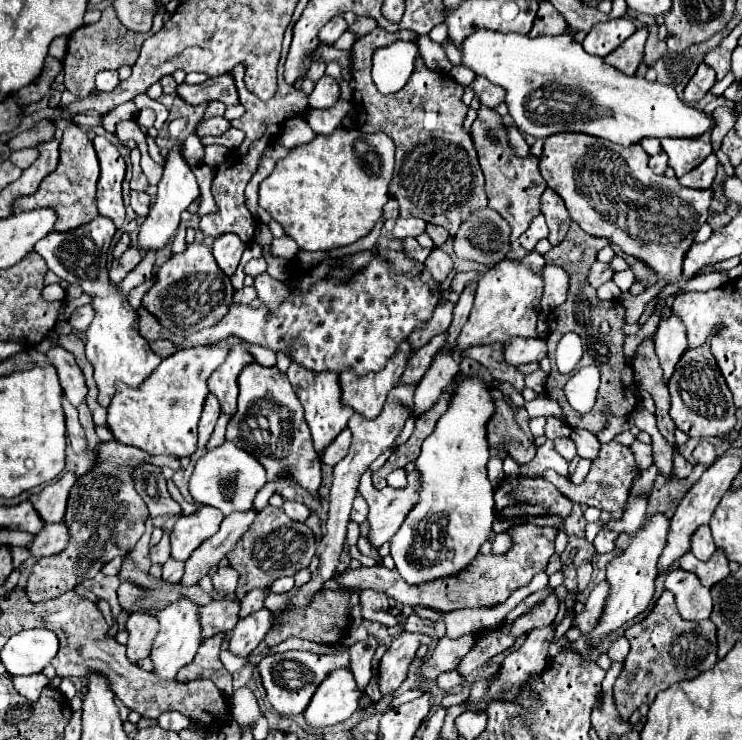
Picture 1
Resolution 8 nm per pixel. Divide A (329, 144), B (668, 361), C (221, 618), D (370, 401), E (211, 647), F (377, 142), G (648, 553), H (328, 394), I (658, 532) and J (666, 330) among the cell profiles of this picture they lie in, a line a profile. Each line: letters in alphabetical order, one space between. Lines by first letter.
A F
B J
C
D
E
G I
H

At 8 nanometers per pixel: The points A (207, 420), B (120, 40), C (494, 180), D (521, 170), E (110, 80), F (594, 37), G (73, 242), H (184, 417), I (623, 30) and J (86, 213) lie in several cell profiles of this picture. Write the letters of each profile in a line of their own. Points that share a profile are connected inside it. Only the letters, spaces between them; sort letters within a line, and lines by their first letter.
A
B
C D
E
F I
G
H
J

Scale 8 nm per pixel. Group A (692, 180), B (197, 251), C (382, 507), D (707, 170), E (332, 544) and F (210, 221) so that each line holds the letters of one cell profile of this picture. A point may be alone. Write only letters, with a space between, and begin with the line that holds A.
A D
B
C
E
F

